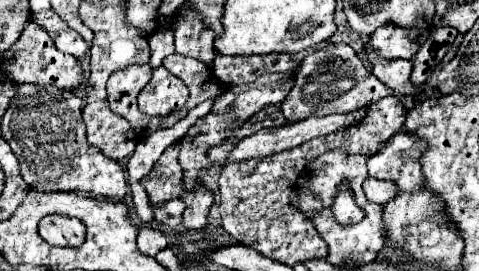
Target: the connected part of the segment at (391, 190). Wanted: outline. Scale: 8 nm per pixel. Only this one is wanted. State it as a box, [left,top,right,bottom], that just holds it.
[363,177,399,205]

